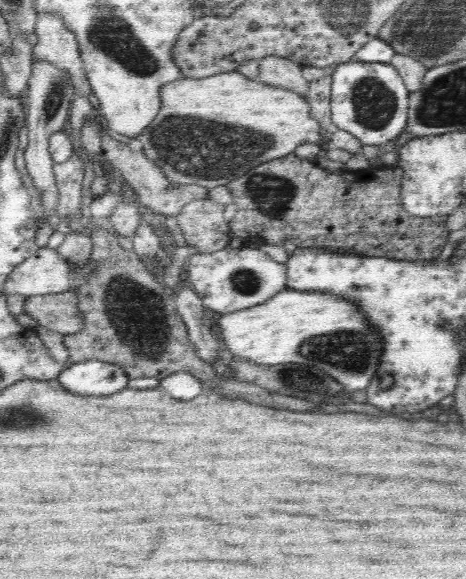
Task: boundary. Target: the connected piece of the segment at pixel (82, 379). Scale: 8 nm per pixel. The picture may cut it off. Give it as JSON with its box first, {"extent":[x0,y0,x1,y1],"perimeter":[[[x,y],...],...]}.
{"extent":[56,359,129,396],"perimeter":[[[90,359],[69,363],[56,380],[69,392],[81,396],[108,396],[126,388],[129,377],[119,365]]]}

